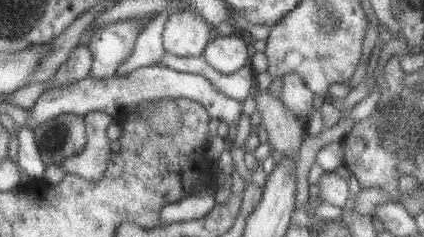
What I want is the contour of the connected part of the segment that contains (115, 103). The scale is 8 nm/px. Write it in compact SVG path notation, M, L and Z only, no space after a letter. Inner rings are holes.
M149 66L134 69L123 76L95 79L89 75L67 86L49 88L38 96L31 108L26 109L29 112L27 127L33 129L39 122L61 114L82 116L90 111L102 111L111 117L116 117L125 106L140 101L177 98L198 103L211 119L219 119L227 125L236 125L242 113L242 102L223 95L208 79L189 72L173 71L165 66Z

